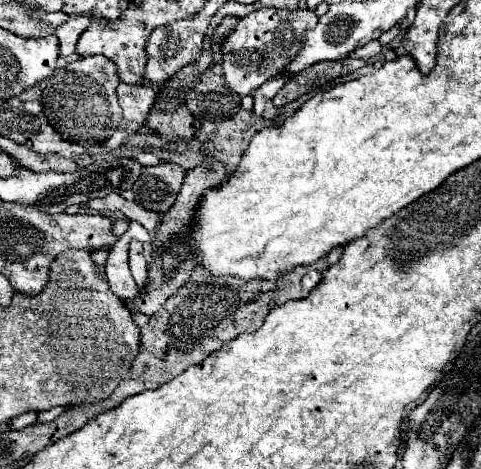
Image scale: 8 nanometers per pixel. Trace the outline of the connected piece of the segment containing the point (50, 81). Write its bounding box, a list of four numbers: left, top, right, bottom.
[42,56,122,146]

